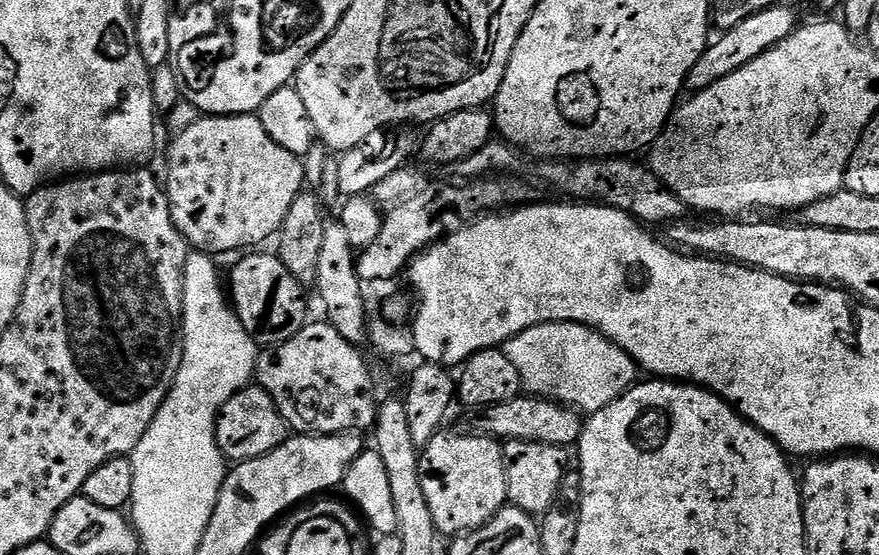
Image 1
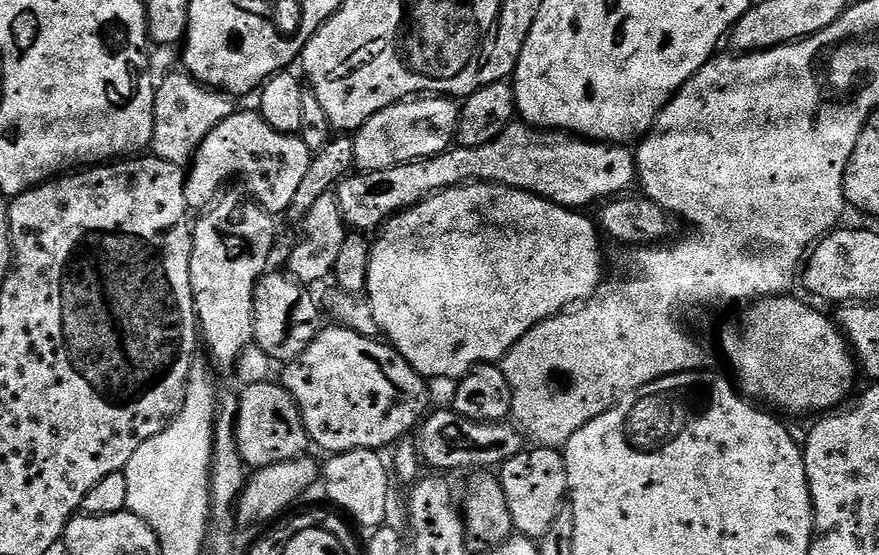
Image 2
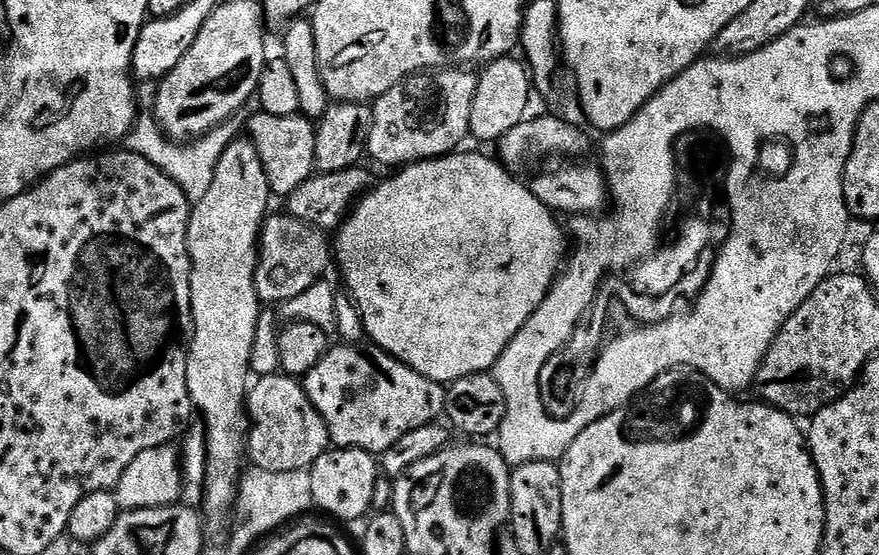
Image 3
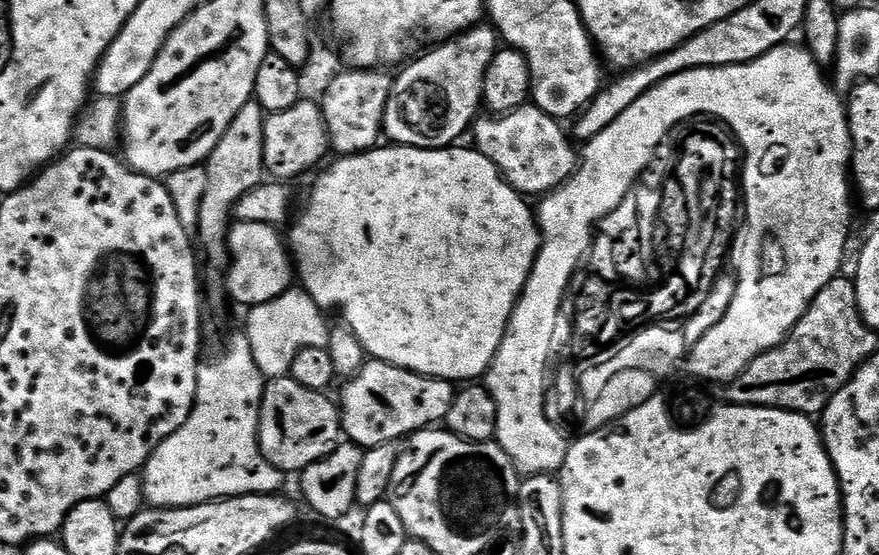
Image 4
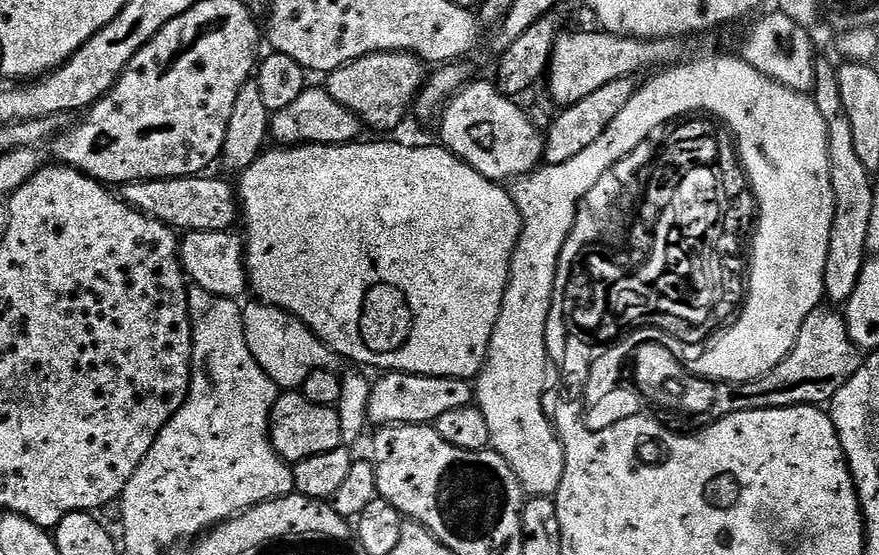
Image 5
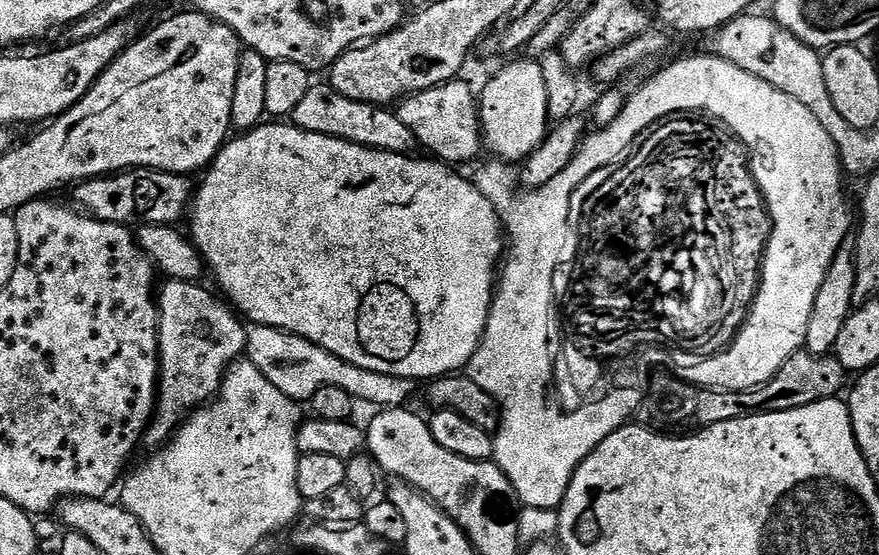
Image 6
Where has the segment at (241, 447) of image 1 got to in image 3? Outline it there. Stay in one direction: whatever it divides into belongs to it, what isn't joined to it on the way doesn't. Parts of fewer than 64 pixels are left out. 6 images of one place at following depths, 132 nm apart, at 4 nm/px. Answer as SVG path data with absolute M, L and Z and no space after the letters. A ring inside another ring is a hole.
M283 374L259 377L251 385L246 403L250 421L246 452L257 469L308 470L323 452L329 451L330 441L326 422L322 414L314 410L303 383L297 377Z

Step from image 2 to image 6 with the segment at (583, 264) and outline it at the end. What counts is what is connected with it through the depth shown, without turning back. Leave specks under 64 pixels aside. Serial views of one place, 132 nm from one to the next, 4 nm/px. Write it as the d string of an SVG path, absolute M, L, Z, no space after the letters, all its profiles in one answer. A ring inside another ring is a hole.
M262 122L257 128L251 128L235 138L229 139L212 159L203 173L204 181L195 189L190 205L190 239L199 250L210 276L212 272L213 278L220 283L219 291L226 297L227 303L245 321L301 336L325 348L339 360L383 376L431 382L467 369L482 342L484 331L488 329L498 265L506 248L506 236L495 206L476 189L469 177L467 180L459 176L455 167L435 158L415 160L412 154L379 152L377 148L363 148L326 134L310 134L291 122Z

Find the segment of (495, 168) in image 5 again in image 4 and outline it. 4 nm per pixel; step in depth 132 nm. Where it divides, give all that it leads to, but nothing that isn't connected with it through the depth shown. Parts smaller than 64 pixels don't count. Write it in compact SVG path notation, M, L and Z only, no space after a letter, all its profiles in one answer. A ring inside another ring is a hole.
M529 102L522 108L515 108L513 112L492 114L487 118L489 120L480 118L475 121L474 147L477 152L490 158L490 162L494 162L506 183L521 196L543 198L576 173L578 152L572 149L573 141L570 136L568 141L564 133L565 125L535 104Z

